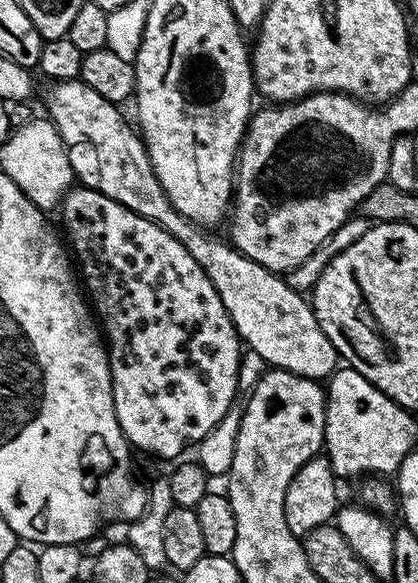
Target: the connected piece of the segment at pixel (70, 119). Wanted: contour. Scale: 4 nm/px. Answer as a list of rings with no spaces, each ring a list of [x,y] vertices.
[[[70,79],[64,83],[58,81],[50,84],[51,88],[47,91],[47,111],[51,123],[57,129],[57,133],[61,133],[61,141],[66,145],[67,156],[69,157],[69,165],[75,171],[76,180],[84,187],[91,187],[95,191],[105,193],[105,197],[109,197],[113,201],[117,201],[121,205],[125,205],[125,209],[133,209],[133,213],[137,213],[141,217],[145,217],[149,221],[153,221],[161,229],[165,229],[173,237],[177,237],[177,241],[181,241],[185,245],[185,249],[189,249],[189,253],[193,253],[193,261],[197,261],[197,265],[201,265],[201,269],[205,269],[205,277],[209,277],[209,281],[213,281],[213,289],[217,289],[217,297],[221,297],[221,305],[225,305],[225,309],[229,313],[229,317],[233,321],[236,333],[239,334],[240,340],[251,350],[257,353],[257,357],[261,357],[264,364],[268,368],[278,369],[281,371],[288,371],[294,375],[300,375],[306,379],[314,379],[316,381],[326,381],[335,374],[337,368],[340,366],[341,360],[337,349],[333,345],[333,341],[329,341],[329,337],[325,337],[325,329],[321,329],[321,325],[317,325],[317,317],[313,313],[310,302],[300,292],[295,291],[286,281],[282,274],[265,269],[257,261],[253,261],[249,257],[245,257],[242,253],[235,250],[230,242],[219,239],[214,239],[214,234],[208,233],[204,228],[198,227],[197,224],[186,219],[181,213],[177,213],[177,209],[173,209],[173,205],[169,201],[169,197],[165,197],[165,189],[161,189],[161,181],[157,181],[157,173],[153,173],[153,165],[149,161],[149,153],[147,146],[143,143],[143,137],[139,134],[134,126],[127,124],[127,119],[122,115],[120,108],[116,104],[105,101],[105,97],[101,97],[101,93],[96,93],[94,89],[89,89],[89,85],[85,85],[82,81],[77,79]]]

